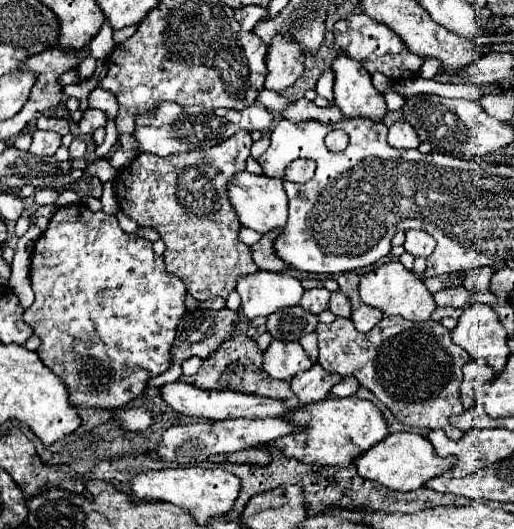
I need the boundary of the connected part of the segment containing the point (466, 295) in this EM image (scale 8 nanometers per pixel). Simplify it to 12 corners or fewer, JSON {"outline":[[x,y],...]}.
{"outline":[[441,289],[433,295],[437,307],[467,307],[475,291]]}

